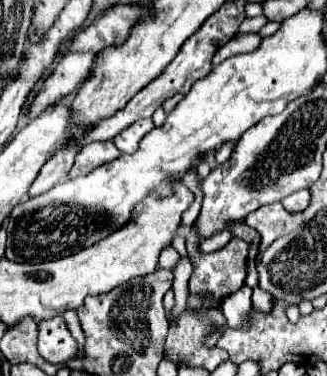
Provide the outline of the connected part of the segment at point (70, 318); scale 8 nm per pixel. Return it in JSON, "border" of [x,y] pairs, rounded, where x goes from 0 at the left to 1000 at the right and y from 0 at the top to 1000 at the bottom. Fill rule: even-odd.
{"border":[[[205,827],[193,843],[199,843],[199,859],[205,859],[205,870],[211,870],[211,880],[217,880],[223,902],[229,902],[229,907],[235,907],[235,918],[242,918],[242,934],[235,934],[235,944],[242,944],[242,949],[254,949],[260,891],[254,891],[248,859],[242,859],[242,848],[235,848],[235,832],[229,832],[229,827]]]}

